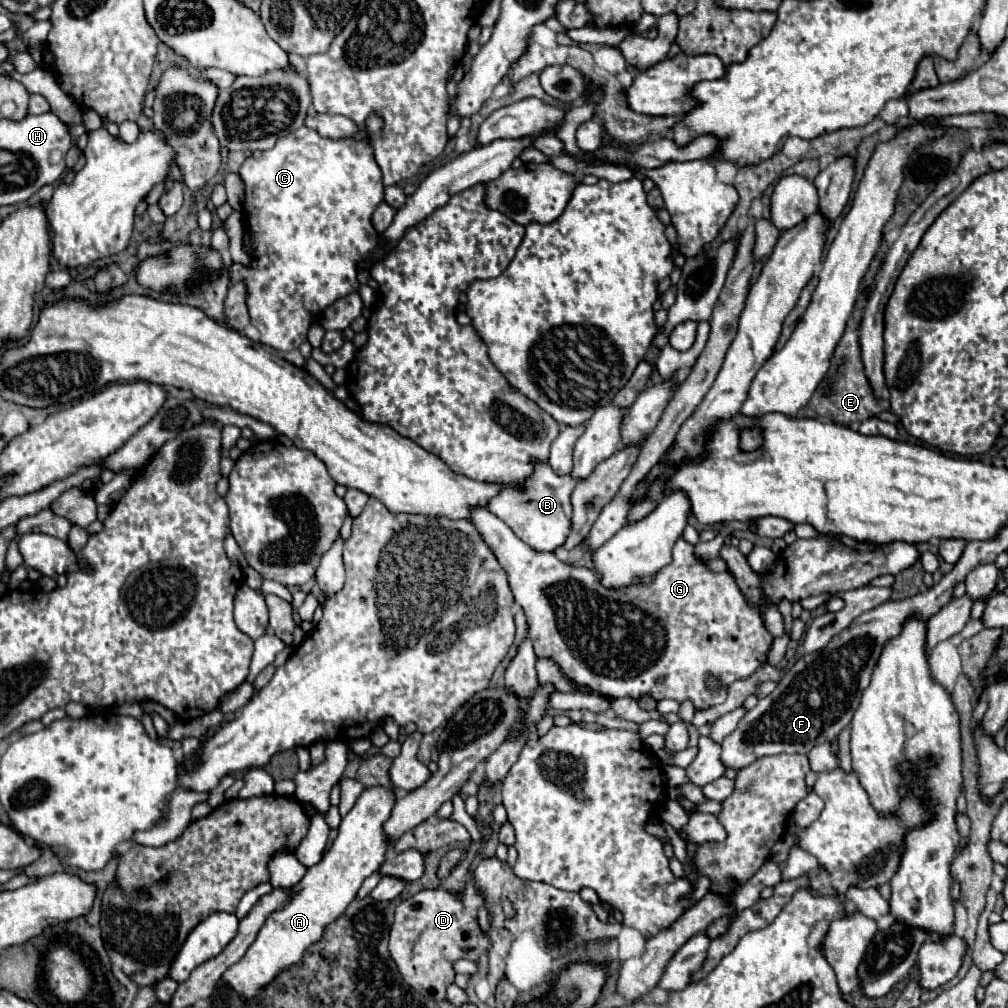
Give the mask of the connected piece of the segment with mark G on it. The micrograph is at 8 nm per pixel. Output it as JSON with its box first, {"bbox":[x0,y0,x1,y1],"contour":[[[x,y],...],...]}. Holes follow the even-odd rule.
{"bbox":[468,507,774,709],"contour":[[[472,507],[468,521],[482,535],[484,543],[492,549],[508,575],[512,595],[528,617],[530,639],[534,641],[536,655],[552,659],[570,679],[592,687],[608,699],[640,699],[650,695],[656,701],[674,699],[682,703],[690,699],[696,709],[708,709],[726,701],[726,689],[730,683],[750,677],[766,663],[766,653],[774,637],[766,631],[758,607],[744,597],[736,579],[728,571],[712,573],[702,561],[698,561],[694,557],[694,547],[684,539],[676,541],[672,563],[658,571],[648,585],[608,589],[600,583],[600,575],[594,569],[568,565],[554,553],[532,551],[532,547],[516,539],[512,529],[486,507]],[[706,675],[718,675],[724,689],[716,693],[708,691],[704,683]]]}

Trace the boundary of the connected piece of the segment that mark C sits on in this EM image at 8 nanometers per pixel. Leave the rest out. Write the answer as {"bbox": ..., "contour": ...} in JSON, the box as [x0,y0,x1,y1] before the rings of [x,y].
{"bbox":[230,115,384,351],"contour":[[[370,115],[366,119],[366,125],[360,129],[360,135],[362,135],[362,141],[354,141],[354,139],[342,139],[342,141],[334,141],[334,139],[324,139],[320,135],[316,135],[316,131],[308,129],[306,125],[302,125],[298,131],[286,135],[284,139],[278,139],[276,145],[268,151],[264,151],[260,157],[248,157],[244,161],[244,165],[240,167],[240,177],[246,185],[246,201],[244,201],[244,219],[248,223],[248,227],[252,229],[254,233],[254,239],[252,239],[252,247],[244,251],[250,253],[252,257],[252,265],[250,267],[244,267],[244,265],[238,265],[234,263],[230,267],[230,275],[232,275],[232,281],[244,281],[246,287],[248,287],[248,313],[250,313],[250,323],[260,331],[260,343],[262,345],[268,345],[272,347],[274,351],[292,351],[292,349],[298,349],[302,341],[306,341],[306,333],[310,329],[310,325],[314,321],[320,319],[320,313],[332,305],[338,297],[346,297],[348,293],[356,291],[360,285],[356,281],[356,263],[360,263],[362,259],[366,259],[376,247],[378,247],[378,233],[374,231],[372,227],[372,213],[374,209],[384,201],[384,185],[382,185],[382,171],[374,159],[374,151],[372,151],[372,145],[370,145],[370,133],[380,133],[382,131],[382,119],[376,117],[376,115]]]}

